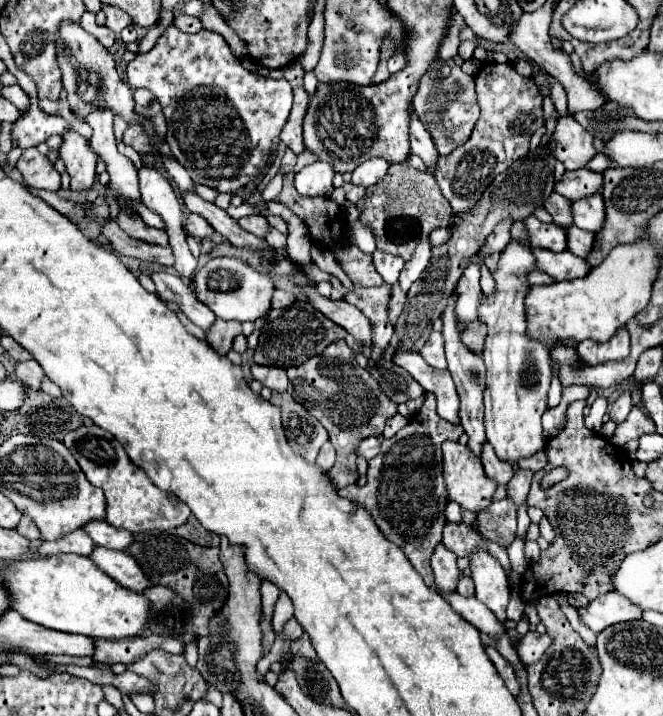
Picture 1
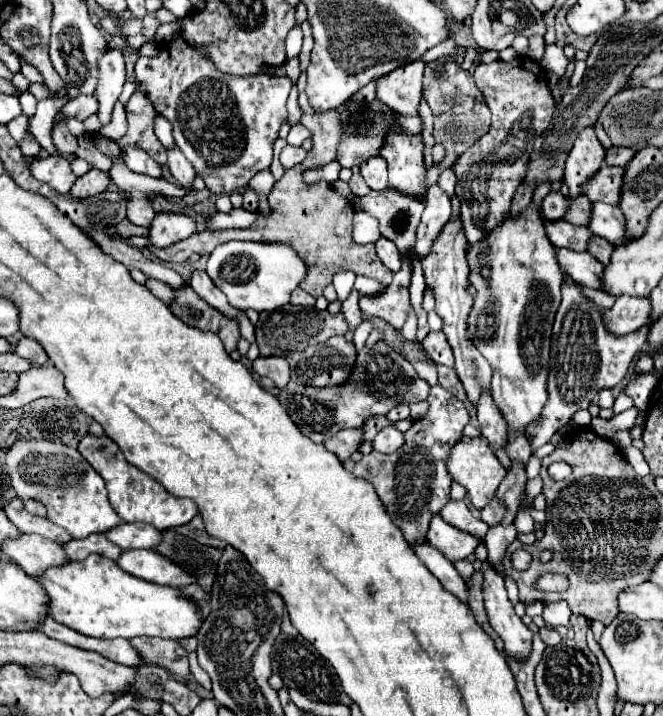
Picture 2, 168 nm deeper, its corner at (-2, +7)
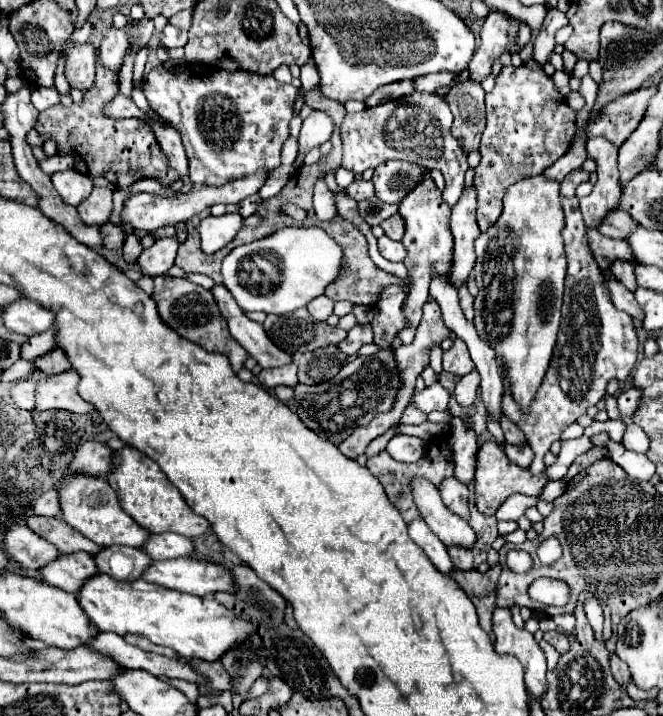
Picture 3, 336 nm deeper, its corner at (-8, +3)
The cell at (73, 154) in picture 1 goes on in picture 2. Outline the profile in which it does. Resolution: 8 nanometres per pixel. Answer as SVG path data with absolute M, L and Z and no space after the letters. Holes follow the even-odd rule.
M92 169L86 175L76 179L70 195L78 197L78 199L88 199L88 197L94 197L94 195L106 191L108 187L110 187L110 175L100 169Z

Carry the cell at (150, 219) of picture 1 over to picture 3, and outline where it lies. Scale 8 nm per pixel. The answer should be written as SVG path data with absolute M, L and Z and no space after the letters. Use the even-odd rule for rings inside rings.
M176 235L174 237L160 237L154 241L152 247L148 247L140 253L138 263L142 265L146 275L152 275L152 277L164 275L174 265L178 247L180 247L180 241Z

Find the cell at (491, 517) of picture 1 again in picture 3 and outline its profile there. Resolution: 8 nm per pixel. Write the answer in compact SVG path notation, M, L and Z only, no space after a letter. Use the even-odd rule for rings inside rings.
M506 443L504 453L508 455L508 459L510 459L512 463L516 463L516 465L522 467L522 469L528 469L530 463L532 463L532 459L534 459L534 453L532 453L532 449L528 449L528 445L524 445L524 449L516 449L514 445L508 445L508 443Z

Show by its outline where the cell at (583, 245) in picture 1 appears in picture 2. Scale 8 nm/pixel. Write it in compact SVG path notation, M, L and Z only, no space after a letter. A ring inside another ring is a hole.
M592 237L588 251L590 251L602 265L606 265L606 261L610 261L610 253L614 251L614 245L610 245L606 239Z

